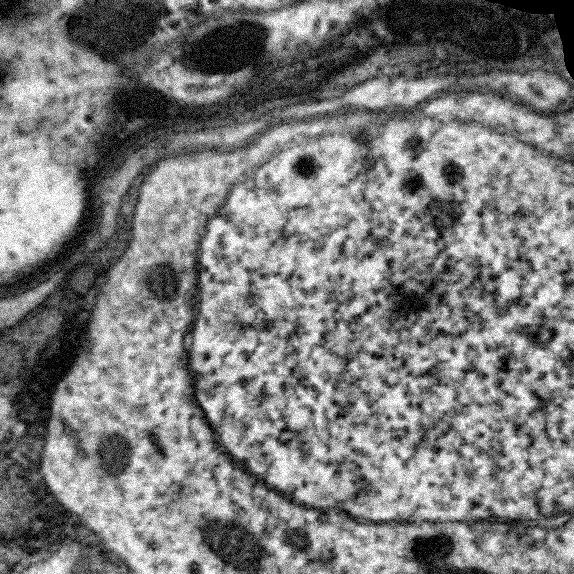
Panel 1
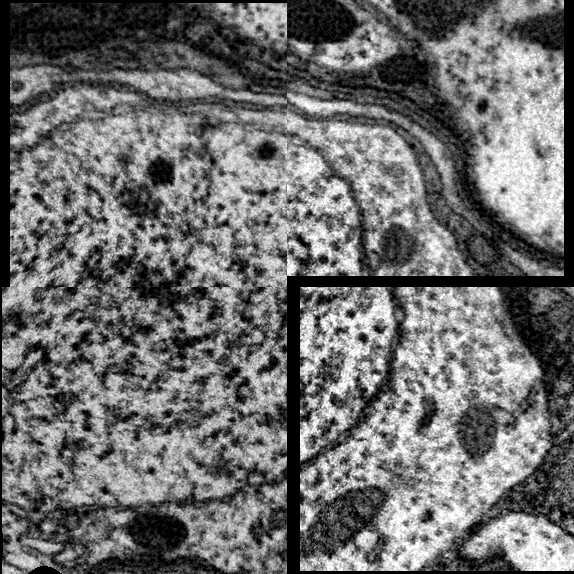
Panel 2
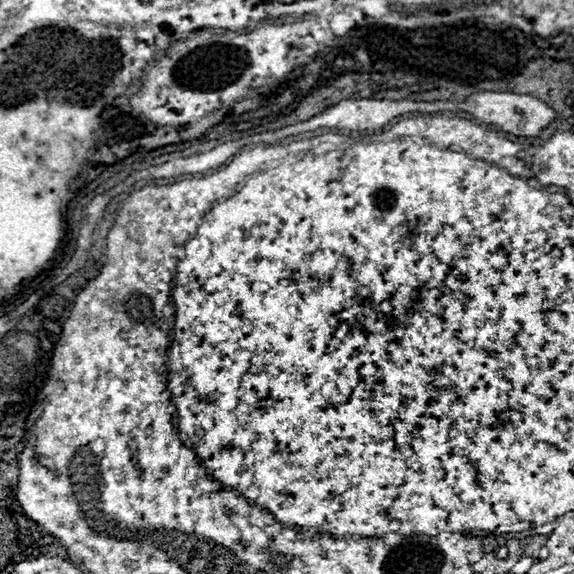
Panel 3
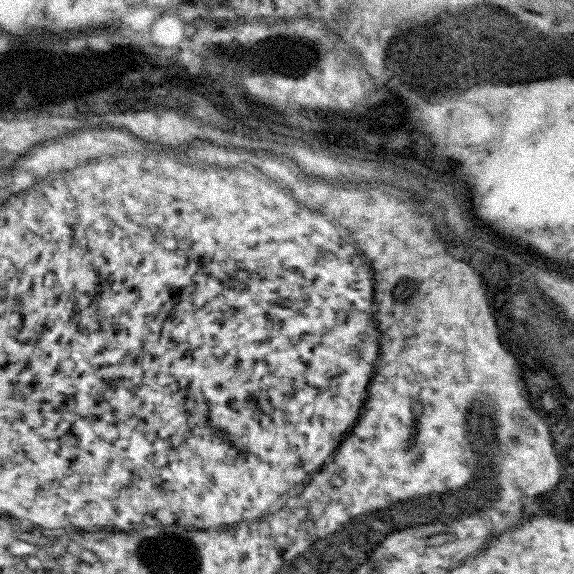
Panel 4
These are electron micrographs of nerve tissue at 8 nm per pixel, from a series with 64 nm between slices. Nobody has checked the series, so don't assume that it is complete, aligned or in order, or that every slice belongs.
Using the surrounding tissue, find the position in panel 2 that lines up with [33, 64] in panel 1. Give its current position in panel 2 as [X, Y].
[515, 27]

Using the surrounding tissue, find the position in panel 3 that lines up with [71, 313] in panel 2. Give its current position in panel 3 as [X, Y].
[463, 339]

